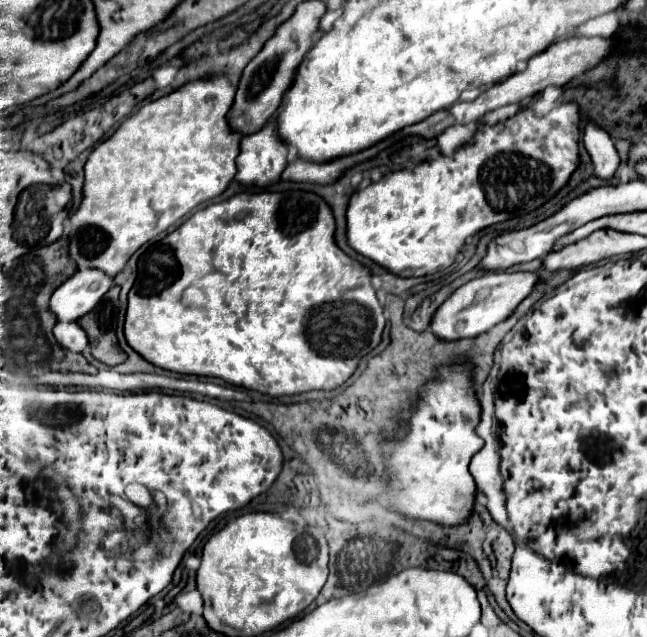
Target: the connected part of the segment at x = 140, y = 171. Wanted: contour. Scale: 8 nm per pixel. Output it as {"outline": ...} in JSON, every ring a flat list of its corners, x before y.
{"outline":[[210,74,204,80,186,82,176,92,144,104,136,114,126,118,110,138,92,150,84,166,84,200,70,218,72,232,68,252,78,268,100,268,114,278,144,242,170,228,204,200,228,188,236,176,236,156,240,154,242,138,242,134,234,132,226,122,234,96,236,84,232,84,226,74]]}

